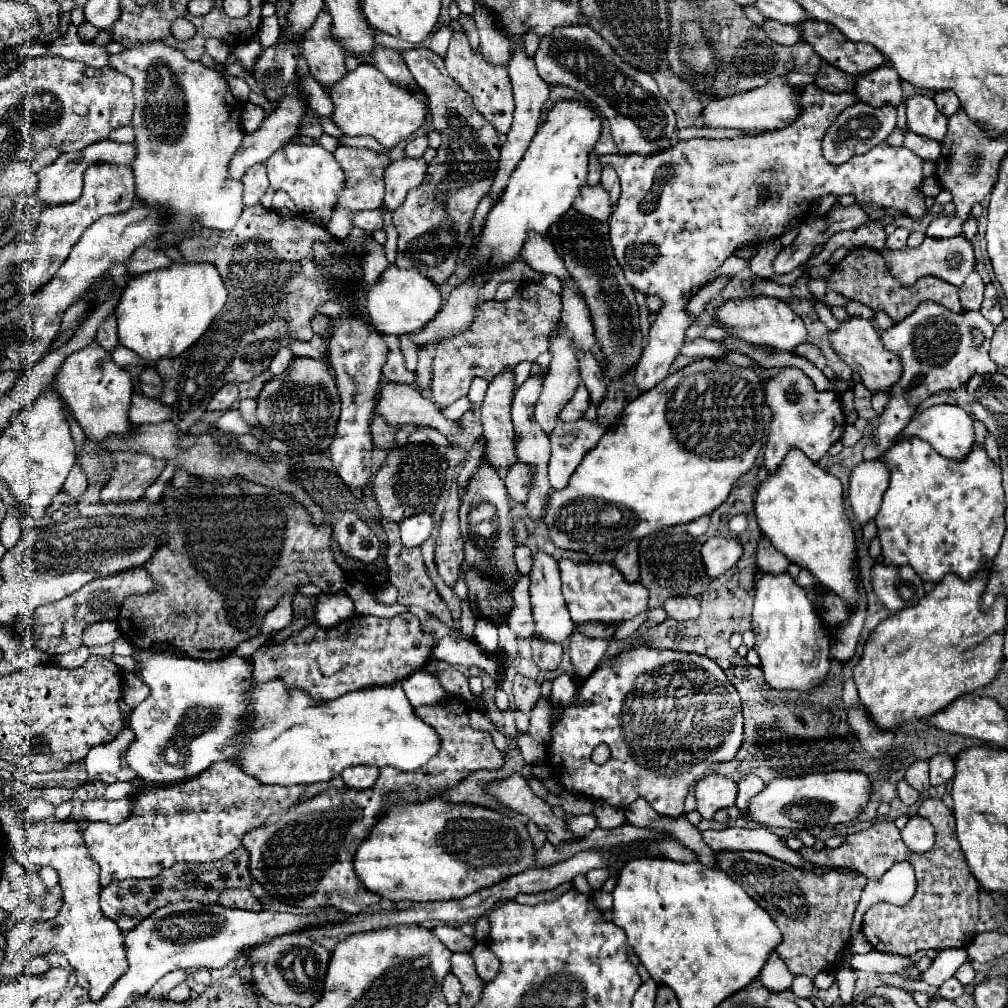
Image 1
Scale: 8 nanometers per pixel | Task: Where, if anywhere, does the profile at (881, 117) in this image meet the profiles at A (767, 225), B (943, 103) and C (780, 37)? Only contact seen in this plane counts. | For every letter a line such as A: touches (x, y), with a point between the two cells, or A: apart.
A: touches (850, 158)
B: apart
C: apart

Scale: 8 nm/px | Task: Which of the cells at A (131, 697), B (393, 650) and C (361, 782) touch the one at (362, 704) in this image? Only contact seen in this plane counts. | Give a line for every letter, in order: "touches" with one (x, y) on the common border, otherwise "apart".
A: touches (147, 686)
B: touches (305, 690)
C: touches (359, 765)

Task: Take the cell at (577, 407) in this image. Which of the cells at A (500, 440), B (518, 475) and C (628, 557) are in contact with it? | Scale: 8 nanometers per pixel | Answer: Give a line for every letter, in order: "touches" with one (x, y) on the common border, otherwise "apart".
A: apart
B: apart
C: apart

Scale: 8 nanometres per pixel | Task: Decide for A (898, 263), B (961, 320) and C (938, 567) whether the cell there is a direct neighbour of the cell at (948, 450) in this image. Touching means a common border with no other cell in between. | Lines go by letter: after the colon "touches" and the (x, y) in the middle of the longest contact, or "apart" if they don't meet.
A: apart
B: touches (903, 429)
C: touches (936, 450)

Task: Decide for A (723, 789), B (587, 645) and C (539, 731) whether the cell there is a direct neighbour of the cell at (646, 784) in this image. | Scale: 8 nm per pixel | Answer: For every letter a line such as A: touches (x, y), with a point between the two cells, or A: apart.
A: touches (701, 777)
B: touches (594, 670)
C: touches (550, 736)

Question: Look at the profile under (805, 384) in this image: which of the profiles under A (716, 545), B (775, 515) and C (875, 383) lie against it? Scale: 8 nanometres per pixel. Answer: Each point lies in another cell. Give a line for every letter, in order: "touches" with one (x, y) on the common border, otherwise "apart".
A: apart
B: touches (800, 453)
C: apart

